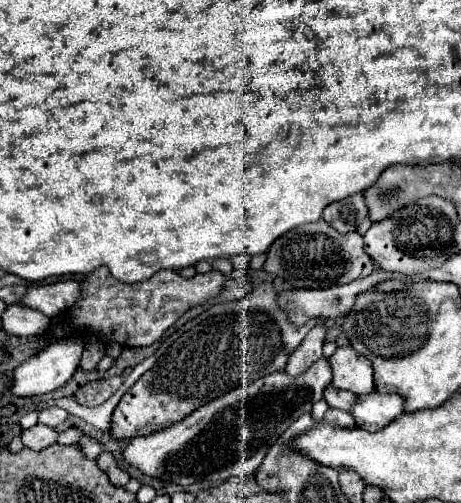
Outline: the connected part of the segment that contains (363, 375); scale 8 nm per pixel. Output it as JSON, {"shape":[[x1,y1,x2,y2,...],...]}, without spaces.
{"shape":[[350,344,338,346,330,358,334,380,332,384,338,390,350,390,356,396,370,394,374,390,372,380,372,362,358,354]]}

